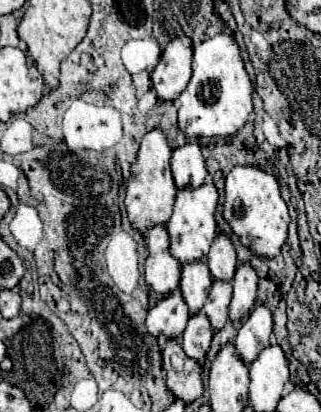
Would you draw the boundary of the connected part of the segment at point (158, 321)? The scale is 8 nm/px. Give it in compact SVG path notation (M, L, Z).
M173 291L169 297L157 301L147 315L147 331L163 341L179 339L189 321L187 305L179 291Z

